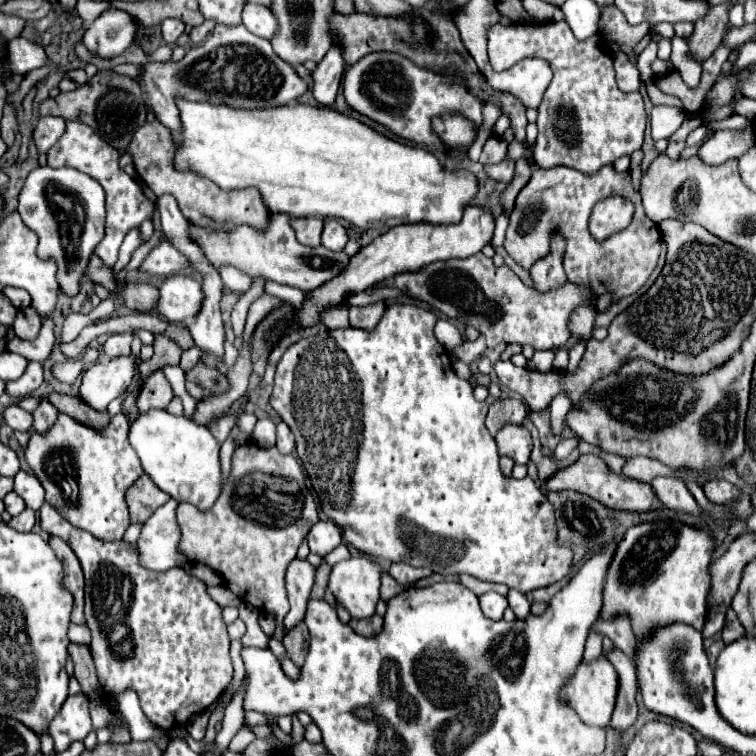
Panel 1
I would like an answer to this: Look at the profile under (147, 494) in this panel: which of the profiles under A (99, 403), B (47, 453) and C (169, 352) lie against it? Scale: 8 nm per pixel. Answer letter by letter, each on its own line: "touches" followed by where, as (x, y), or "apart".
A: apart
B: touches (126, 501)
C: apart

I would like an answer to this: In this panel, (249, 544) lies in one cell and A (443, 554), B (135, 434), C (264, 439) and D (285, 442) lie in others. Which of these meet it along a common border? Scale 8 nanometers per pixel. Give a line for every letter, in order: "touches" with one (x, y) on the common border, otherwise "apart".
A: touches (307, 478)
B: touches (198, 507)
C: touches (260, 446)
D: touches (281, 452)

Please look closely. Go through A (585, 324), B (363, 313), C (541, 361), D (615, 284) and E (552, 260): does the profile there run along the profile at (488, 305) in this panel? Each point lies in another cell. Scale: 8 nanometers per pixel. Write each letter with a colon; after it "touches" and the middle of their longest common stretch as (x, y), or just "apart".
A: touches (573, 312)
B: touches (369, 304)
C: touches (544, 349)
D: touches (584, 284)
E: touches (548, 289)

